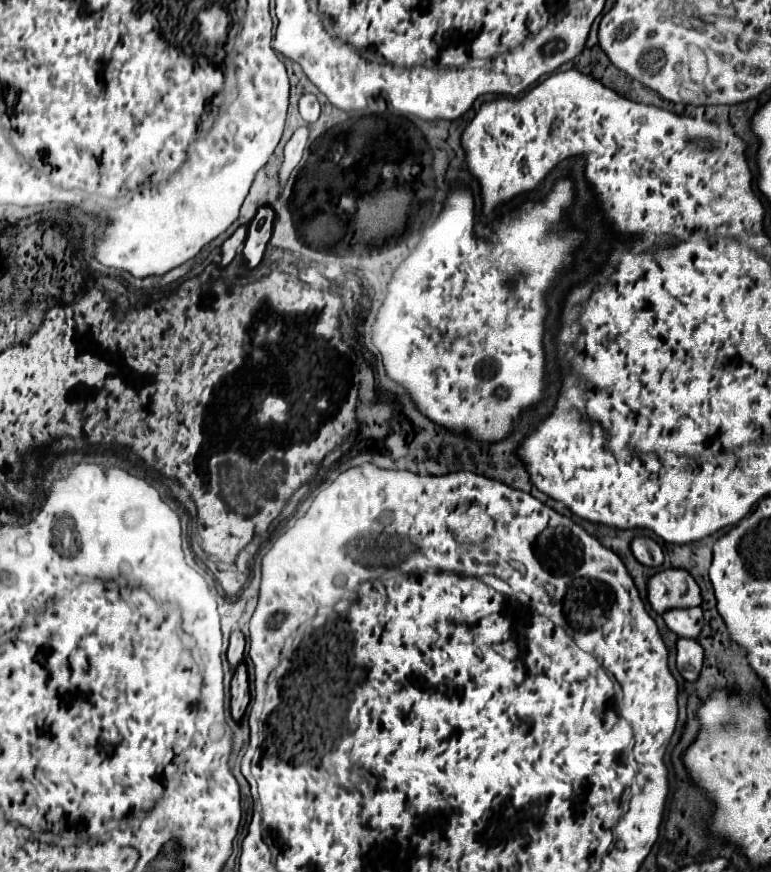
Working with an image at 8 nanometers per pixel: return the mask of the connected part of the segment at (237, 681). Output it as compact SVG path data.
M239 664L231 680L231 716L235 722L241 722L241 716L249 704L249 682L247 682L247 668Z

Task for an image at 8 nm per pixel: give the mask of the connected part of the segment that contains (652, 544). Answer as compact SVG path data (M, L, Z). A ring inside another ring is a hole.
M635 538L631 542L631 550L633 550L633 556L643 564L643 566L649 566L649 568L659 568L663 564L663 550L661 546L653 540L653 538Z

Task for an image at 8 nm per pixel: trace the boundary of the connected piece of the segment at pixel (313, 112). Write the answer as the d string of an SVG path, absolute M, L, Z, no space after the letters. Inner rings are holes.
M303 94L299 100L299 112L305 122L315 122L319 118L319 102L313 94Z

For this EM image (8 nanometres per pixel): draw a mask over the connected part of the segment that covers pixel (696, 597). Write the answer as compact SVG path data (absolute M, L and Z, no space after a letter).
M681 568L657 572L649 580L647 598L657 614L665 614L675 608L695 608L703 602L697 582L687 570Z

